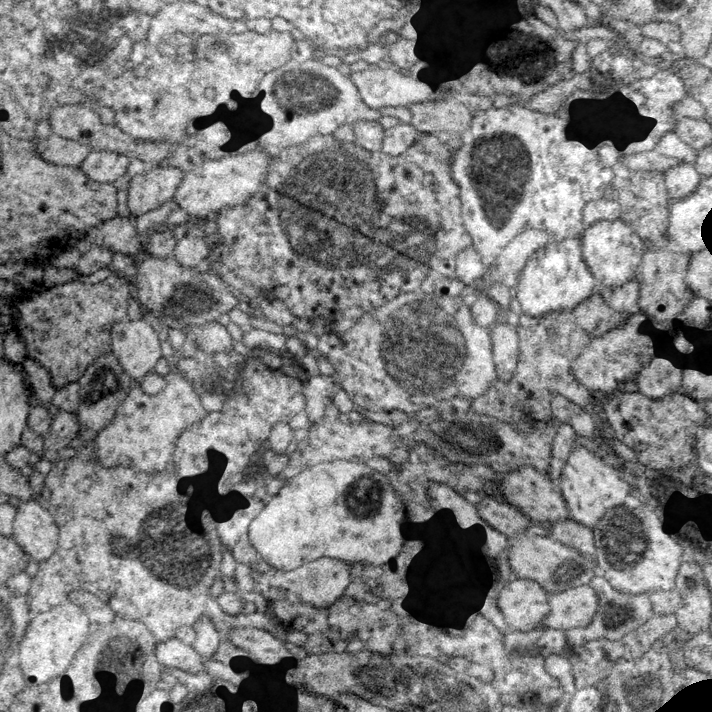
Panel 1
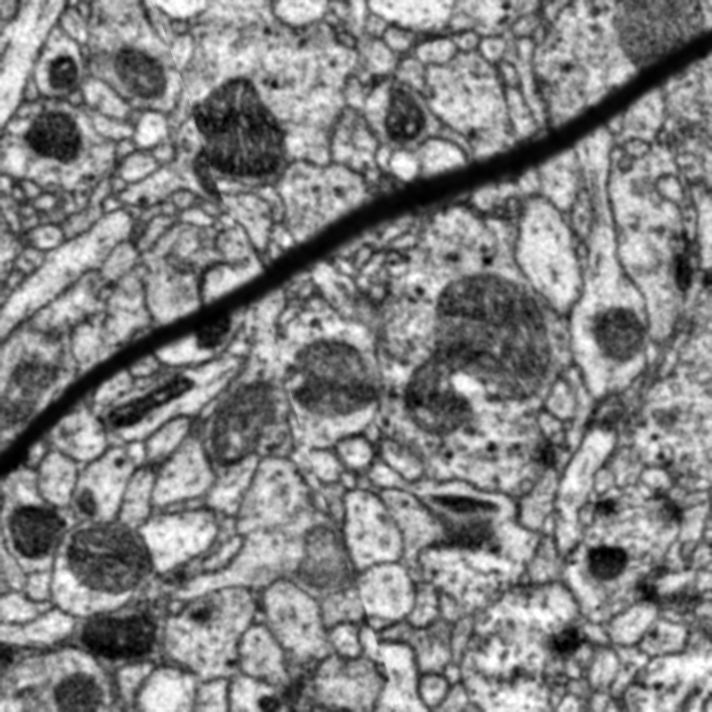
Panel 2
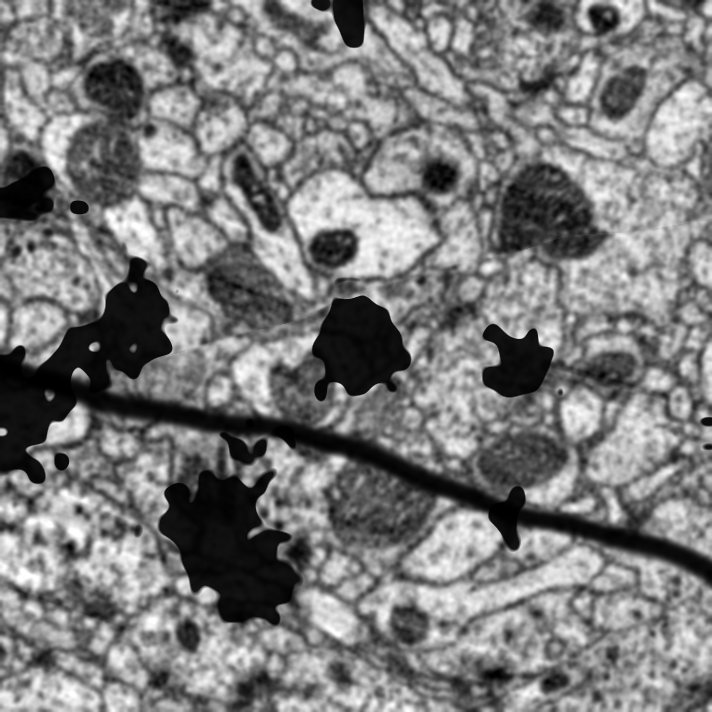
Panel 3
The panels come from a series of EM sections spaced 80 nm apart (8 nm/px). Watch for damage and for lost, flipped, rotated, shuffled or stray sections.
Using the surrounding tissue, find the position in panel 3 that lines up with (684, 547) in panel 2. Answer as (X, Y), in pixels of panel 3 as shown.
(211, 706)

